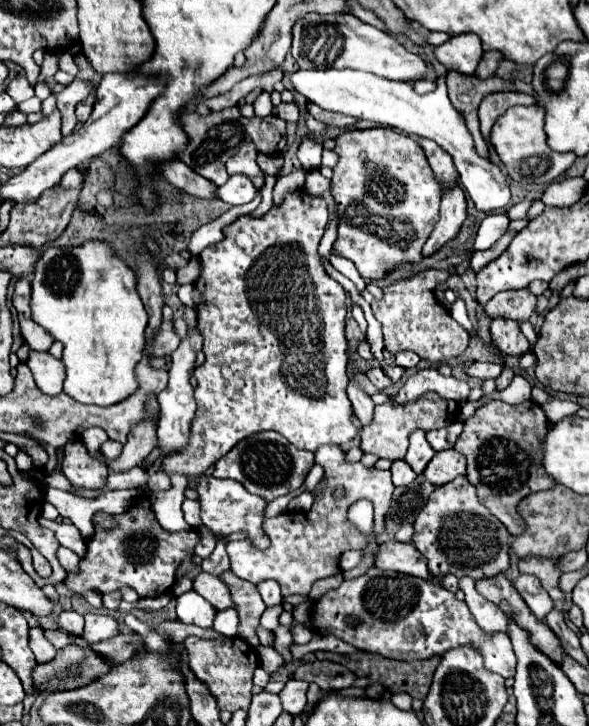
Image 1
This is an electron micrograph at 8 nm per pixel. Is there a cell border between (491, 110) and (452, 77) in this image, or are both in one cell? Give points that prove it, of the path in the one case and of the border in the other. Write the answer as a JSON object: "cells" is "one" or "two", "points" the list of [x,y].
{"cells":"two","points":[[486,141],[481,134],[480,122],[477,119],[477,111],[481,100],[485,96],[495,92],[523,92],[533,96]]}

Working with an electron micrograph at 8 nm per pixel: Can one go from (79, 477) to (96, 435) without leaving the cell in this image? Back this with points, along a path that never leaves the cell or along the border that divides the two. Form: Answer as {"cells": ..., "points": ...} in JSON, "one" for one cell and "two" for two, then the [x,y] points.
{"cells":"two","points":[[80,438],[84,442],[84,445],[87,447],[87,450],[93,456],[99,458],[100,460],[103,460],[103,462],[107,462]]}

